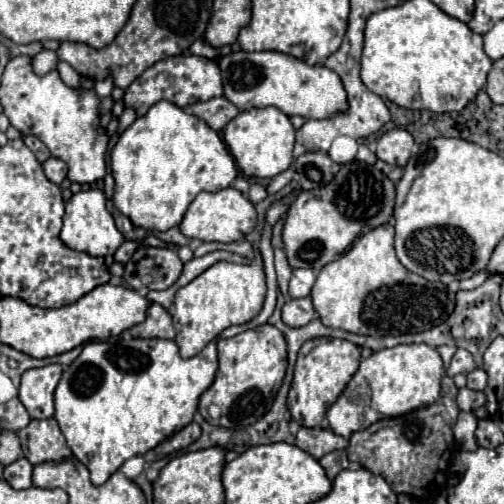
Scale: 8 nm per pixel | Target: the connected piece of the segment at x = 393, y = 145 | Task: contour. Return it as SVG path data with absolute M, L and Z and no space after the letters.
M393 128L379 138L375 154L379 160L403 168L411 156L411 148L413 148L413 136L405 128Z

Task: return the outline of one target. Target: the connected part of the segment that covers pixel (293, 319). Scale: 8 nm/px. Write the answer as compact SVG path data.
M299 298L299 300L289 300L283 306L283 322L291 328L299 328L305 326L307 322L311 322L315 316L311 298Z

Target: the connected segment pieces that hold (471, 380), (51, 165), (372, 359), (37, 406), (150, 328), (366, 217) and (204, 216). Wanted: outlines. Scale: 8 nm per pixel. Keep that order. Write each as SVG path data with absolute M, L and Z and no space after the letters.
M477 368L477 370L467 374L467 388L471 388L471 390L483 390L485 386L487 386L487 374L485 374L485 370Z
M49 158L43 164L43 172L51 182L61 184L67 178L67 164L63 160L59 160L59 158Z
M401 344L373 352L361 360L359 370L353 374L341 396L329 406L329 428L349 438L353 432L371 426L381 418L401 416L421 406L429 406L439 398L439 384L443 376L443 362L435 348L427 344Z
M49 364L43 368L27 370L21 378L19 400L27 408L31 418L43 420L55 414L53 408L53 390L61 378L61 364Z
M151 304L147 310L145 322L133 326L131 330L133 338L175 338L175 326L171 320L171 314L161 304Z
M365 162L341 166L325 188L303 192L289 206L283 226L283 246L289 266L313 268L313 272L319 272L325 264L345 254L363 232L387 224L387 218L393 214L393 204L395 184L381 170Z
M229 186L219 192L201 192L187 208L179 224L179 230L187 238L197 238L203 242L235 242L235 240L243 240L253 230L255 220L257 220L257 212L253 204L247 200L247 196Z

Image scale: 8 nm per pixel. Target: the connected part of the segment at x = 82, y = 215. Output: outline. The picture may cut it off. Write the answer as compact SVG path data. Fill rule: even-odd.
M99 188L79 190L65 202L65 216L61 228L61 240L79 252L87 252L91 256L113 256L115 250L123 244L123 234L117 230L113 216L105 208L105 194Z

